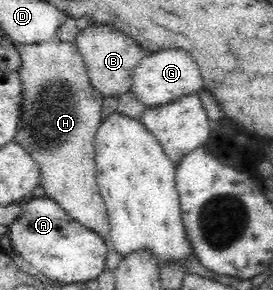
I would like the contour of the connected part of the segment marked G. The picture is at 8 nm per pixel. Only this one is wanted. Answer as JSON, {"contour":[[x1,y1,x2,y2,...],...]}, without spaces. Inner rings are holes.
{"contour":[[162,49,162,51,146,52,132,74,130,90,148,107,169,102,184,94,199,93,203,89,198,65,194,63,190,53,184,49]]}

